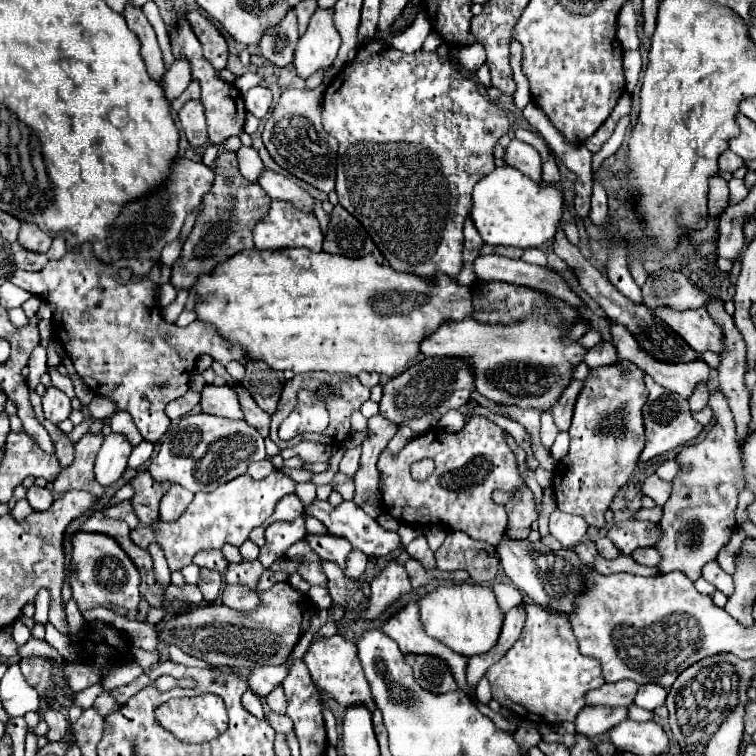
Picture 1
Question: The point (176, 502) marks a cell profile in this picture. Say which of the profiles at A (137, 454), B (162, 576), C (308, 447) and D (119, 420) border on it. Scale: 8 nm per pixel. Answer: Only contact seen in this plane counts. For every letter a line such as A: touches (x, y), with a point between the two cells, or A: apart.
A: apart
B: apart
C: apart
D: apart

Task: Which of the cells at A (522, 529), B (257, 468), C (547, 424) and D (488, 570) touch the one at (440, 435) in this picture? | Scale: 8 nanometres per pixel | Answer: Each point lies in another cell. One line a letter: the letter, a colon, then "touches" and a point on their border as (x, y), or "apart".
A: touches (503, 504)
B: apart
C: apart
D: touches (473, 538)

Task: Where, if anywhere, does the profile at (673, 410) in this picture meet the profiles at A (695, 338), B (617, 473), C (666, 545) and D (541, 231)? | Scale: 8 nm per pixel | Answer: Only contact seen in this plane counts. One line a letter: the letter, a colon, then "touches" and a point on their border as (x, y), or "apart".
A: apart
B: touches (644, 438)
C: touches (686, 444)
D: apart

